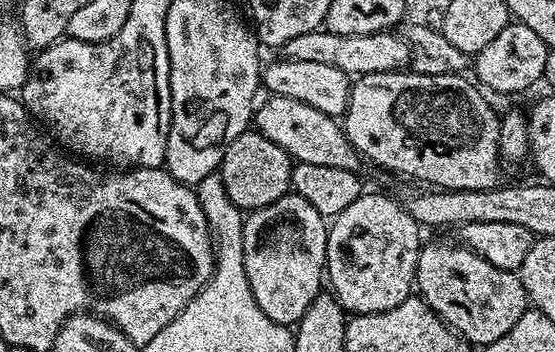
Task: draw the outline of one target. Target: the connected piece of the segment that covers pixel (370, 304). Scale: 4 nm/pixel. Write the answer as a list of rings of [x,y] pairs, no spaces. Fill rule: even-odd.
[[[378,193],[361,194],[342,214],[331,221],[328,230],[328,263],[326,265],[326,280],[332,288],[331,295],[341,304],[345,313],[365,316],[375,312],[385,312],[398,306],[403,300],[413,295],[416,283],[416,267],[422,247],[420,240],[421,225],[410,218],[399,199],[391,200],[388,196]]]

